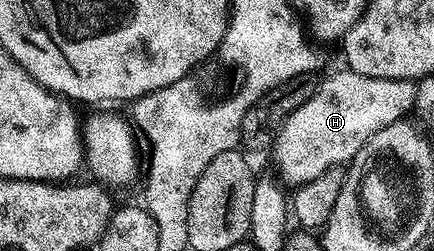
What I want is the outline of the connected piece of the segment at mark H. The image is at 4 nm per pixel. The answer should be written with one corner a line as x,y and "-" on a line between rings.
347,69
334,72
329,79
321,78
314,97
310,97
306,105
298,105
298,109
286,117
282,129
276,134
274,152
276,151
276,165
280,169
279,178
288,185
301,185
326,173
326,169
351,163
358,149
362,149
362,145
366,145
374,133
386,129
386,125
394,125
394,121
405,118
409,114
408,110
417,106
417,90
418,83
414,79
362,77

